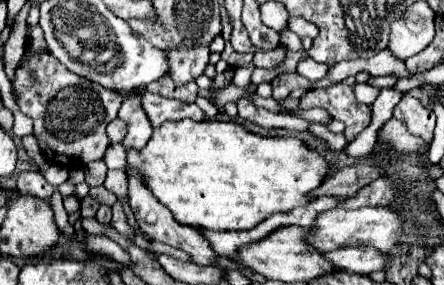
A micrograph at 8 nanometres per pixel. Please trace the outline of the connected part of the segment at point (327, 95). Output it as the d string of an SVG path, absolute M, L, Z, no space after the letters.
M330 86L312 90L300 98L300 108L324 108L332 118L346 124L344 136L352 142L372 120L372 110L366 104L356 102L350 86Z

